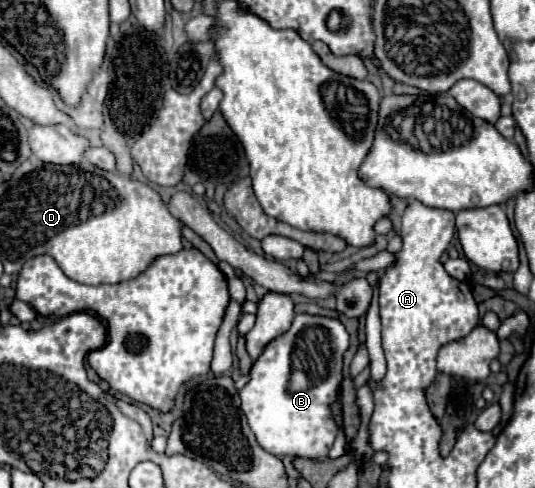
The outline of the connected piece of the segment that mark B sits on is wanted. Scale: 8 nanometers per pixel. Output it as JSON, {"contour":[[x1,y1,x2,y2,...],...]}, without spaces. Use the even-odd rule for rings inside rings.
{"contour":[[297,314,291,328,273,340,251,368,251,380,239,392,253,434,263,450,275,456,301,456,325,460,337,436,331,414,341,380,343,354,349,348,349,334,337,318]]}

